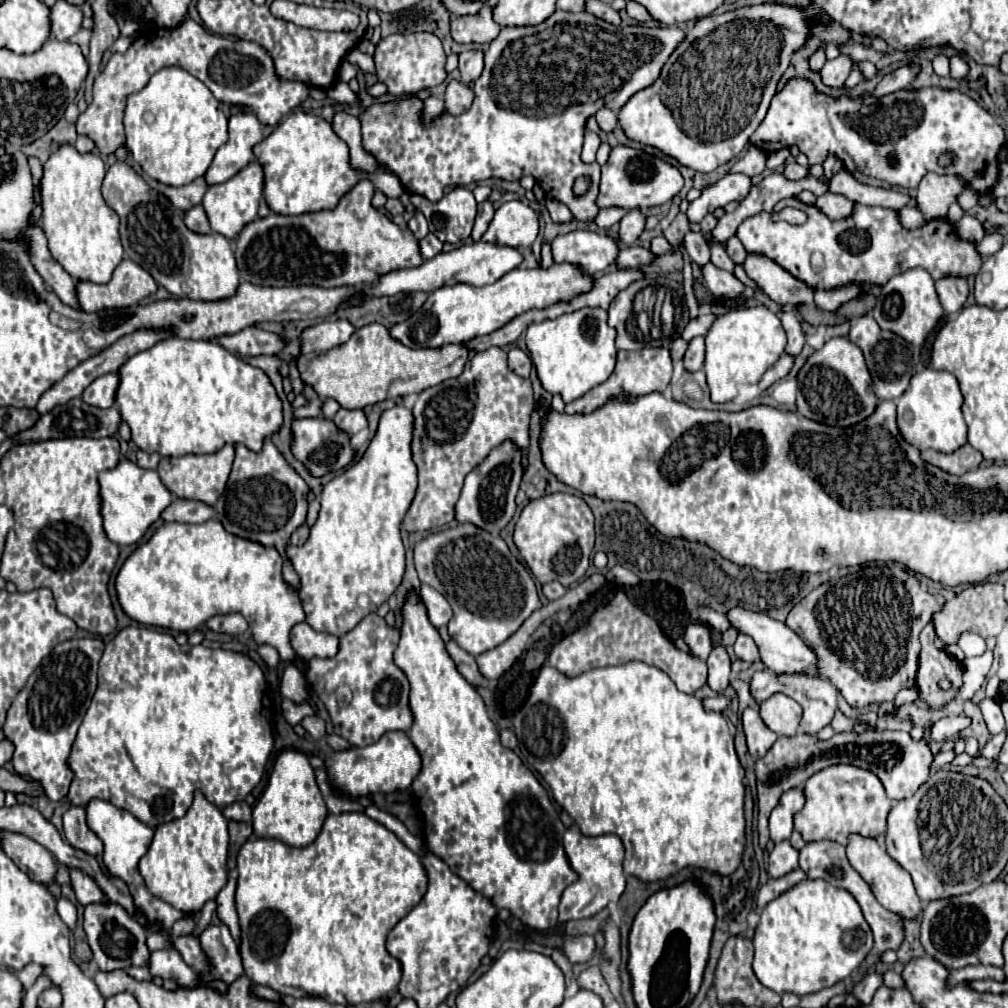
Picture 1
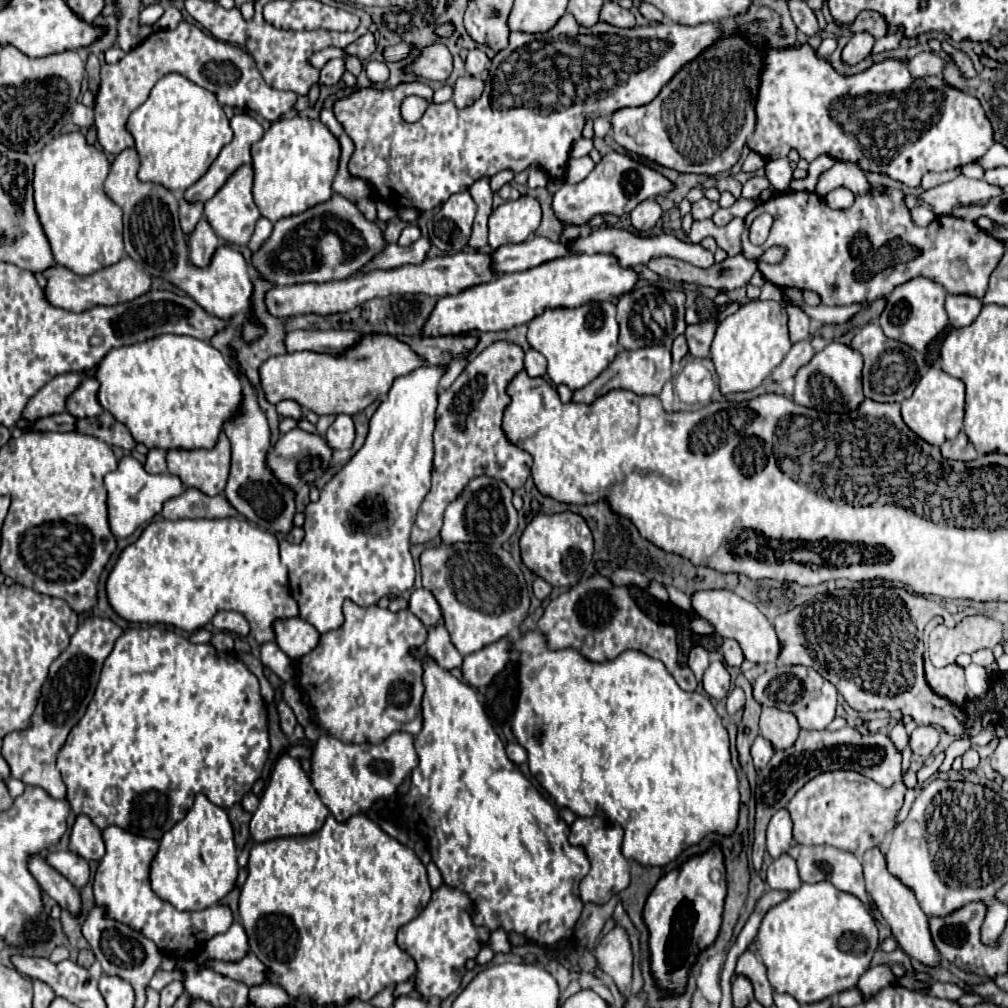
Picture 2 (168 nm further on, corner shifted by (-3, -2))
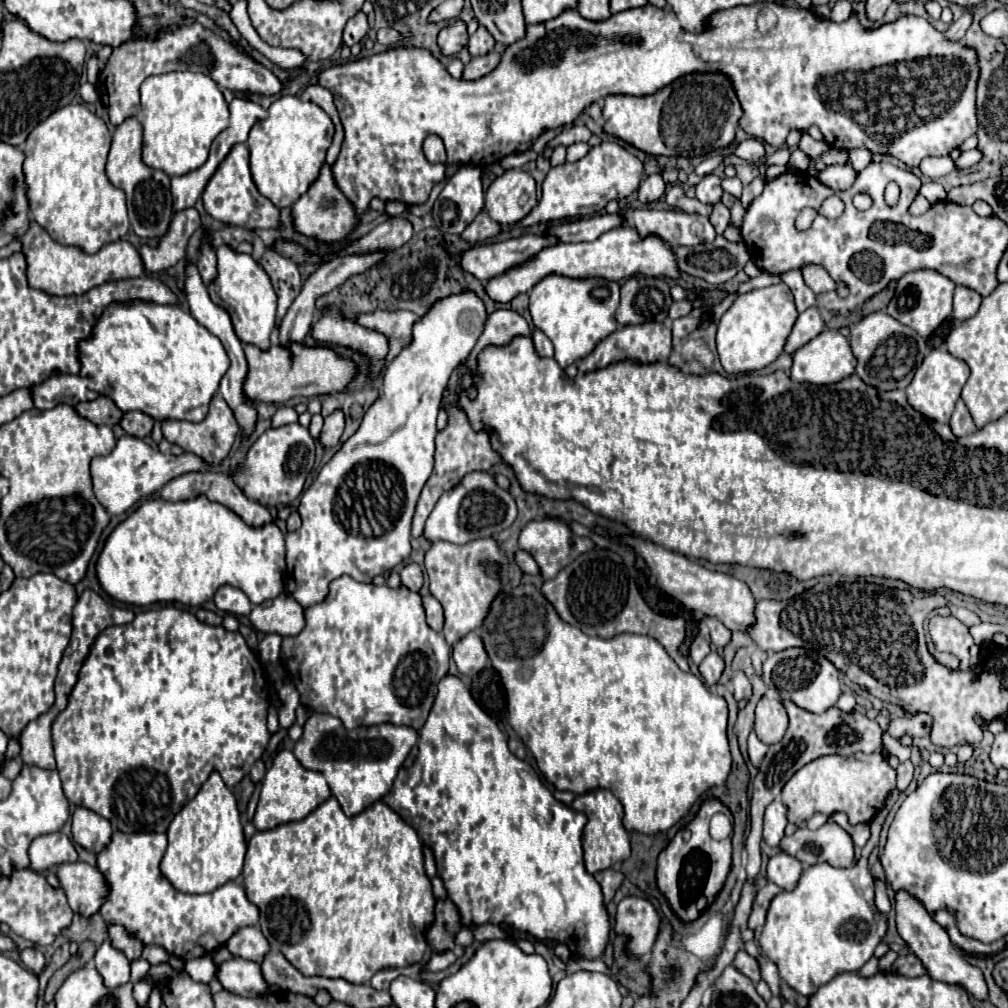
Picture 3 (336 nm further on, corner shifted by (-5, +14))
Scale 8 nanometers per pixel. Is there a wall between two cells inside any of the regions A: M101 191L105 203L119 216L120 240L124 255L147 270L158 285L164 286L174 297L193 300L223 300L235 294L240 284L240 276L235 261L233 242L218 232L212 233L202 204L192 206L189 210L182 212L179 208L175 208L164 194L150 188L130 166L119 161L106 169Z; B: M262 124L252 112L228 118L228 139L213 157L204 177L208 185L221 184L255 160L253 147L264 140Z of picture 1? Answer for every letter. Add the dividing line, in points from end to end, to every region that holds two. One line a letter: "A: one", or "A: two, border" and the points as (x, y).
A: two, border (183, 212), (183, 221), (190, 229), (199, 233), (211, 233)
B: one

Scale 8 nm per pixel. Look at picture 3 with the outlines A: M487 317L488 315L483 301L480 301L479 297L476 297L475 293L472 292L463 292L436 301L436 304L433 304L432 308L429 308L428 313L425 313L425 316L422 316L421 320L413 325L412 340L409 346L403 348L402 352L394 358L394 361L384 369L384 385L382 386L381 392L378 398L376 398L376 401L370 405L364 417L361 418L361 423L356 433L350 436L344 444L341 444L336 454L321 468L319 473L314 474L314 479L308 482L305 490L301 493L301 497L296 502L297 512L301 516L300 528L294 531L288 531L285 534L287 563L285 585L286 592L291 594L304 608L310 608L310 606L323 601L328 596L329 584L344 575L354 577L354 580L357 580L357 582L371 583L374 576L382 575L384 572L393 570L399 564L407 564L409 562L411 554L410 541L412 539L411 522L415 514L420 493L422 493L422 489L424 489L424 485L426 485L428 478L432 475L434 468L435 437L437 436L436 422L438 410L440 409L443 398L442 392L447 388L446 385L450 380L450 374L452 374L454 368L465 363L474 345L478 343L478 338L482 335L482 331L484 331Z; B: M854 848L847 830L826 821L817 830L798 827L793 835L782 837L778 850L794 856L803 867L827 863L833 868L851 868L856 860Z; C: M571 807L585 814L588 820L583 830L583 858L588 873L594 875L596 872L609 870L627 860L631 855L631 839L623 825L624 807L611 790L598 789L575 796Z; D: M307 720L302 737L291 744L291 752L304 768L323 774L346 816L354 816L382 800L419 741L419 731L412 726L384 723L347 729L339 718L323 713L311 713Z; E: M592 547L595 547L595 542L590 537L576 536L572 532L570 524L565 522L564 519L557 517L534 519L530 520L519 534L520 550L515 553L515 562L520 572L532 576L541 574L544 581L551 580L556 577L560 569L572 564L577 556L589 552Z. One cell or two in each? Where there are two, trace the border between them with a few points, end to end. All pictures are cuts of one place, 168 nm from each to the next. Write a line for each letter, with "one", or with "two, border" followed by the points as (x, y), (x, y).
A: one
B: one
C: one
D: one
E: two, border (520, 549), (525, 550), (531, 556), (541, 573)

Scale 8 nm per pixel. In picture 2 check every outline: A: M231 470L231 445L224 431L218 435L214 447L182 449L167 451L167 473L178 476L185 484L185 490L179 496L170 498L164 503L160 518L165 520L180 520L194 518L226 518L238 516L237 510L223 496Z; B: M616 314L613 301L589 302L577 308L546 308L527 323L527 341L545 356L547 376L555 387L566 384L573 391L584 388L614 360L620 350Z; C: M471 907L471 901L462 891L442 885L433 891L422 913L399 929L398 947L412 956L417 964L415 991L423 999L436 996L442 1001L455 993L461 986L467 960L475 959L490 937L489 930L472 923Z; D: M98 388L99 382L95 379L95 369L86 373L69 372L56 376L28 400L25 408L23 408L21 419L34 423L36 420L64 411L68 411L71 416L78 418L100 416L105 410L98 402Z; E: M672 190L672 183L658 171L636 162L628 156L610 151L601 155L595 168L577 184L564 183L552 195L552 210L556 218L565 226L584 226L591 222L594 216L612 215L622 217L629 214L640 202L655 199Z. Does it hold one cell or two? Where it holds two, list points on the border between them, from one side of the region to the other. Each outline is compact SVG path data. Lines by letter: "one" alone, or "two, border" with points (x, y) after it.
A: two, border (185, 487), (197, 487), (209, 495), (216, 495), (218, 493), (222, 495)
B: one
C: one
D: two, border (94, 376), (88, 375), (66, 397), (65, 410)
E: one

